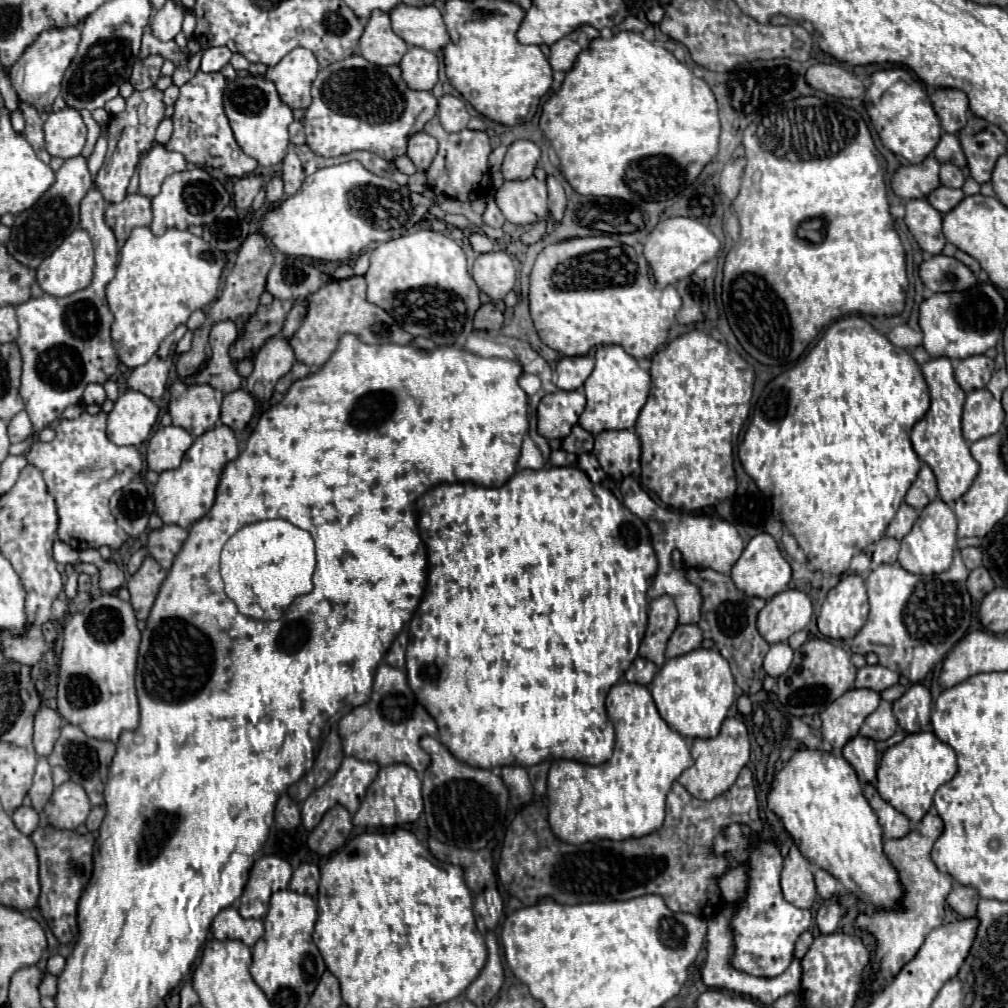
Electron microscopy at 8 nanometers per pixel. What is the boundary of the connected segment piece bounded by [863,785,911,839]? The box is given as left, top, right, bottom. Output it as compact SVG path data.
M865 785L863 793L865 793L865 799L869 801L869 805L873 807L873 811L879 817L879 825L883 829L885 839L899 839L901 835L907 835L911 831L909 819L905 815L901 815L899 811L895 811L889 803L885 803L877 795L877 789L873 785Z

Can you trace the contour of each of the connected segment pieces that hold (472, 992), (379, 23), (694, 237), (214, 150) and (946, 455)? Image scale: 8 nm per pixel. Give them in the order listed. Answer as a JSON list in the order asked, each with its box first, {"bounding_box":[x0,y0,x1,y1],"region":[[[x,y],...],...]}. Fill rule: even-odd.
[{"bounding_box":[465,931,503,1007],"region":[[[493,931],[485,935],[487,949],[489,949],[489,959],[481,971],[481,975],[467,987],[465,997],[475,1003],[477,1007],[485,1007],[501,989],[503,985],[503,967],[499,959],[499,949],[497,949],[497,937]]]},{"bounding_box":[359,11,407,65],"region":[[[373,11],[359,45],[361,55],[375,65],[397,65],[407,51],[405,41],[393,33],[389,13],[385,11]]]},{"bounding_box":[643,217,721,287],"region":[[[671,217],[671,219],[659,221],[659,225],[651,231],[651,235],[643,245],[643,255],[649,263],[649,269],[657,285],[667,287],[667,285],[673,285],[675,281],[681,281],[693,275],[701,263],[707,263],[717,255],[719,247],[721,247],[719,239],[705,225],[687,217]]]},{"bounding_box":[165,71,257,177],"region":[[[197,71],[197,75],[181,87],[179,99],[175,101],[173,137],[165,147],[183,153],[187,161],[199,167],[217,167],[229,177],[245,177],[257,169],[257,161],[245,155],[233,137],[223,111],[223,89],[225,77],[221,73]]]},{"bounding_box":[911,359,979,503],"region":[[[931,359],[923,363],[921,369],[931,391],[931,407],[925,417],[915,423],[911,431],[911,443],[917,457],[925,461],[935,473],[941,499],[945,503],[955,503],[957,499],[961,499],[961,495],[965,495],[965,491],[973,485],[979,473],[979,463],[973,459],[971,449],[961,435],[961,411],[965,403],[965,391],[961,391],[961,387],[957,385],[949,359]]]}]

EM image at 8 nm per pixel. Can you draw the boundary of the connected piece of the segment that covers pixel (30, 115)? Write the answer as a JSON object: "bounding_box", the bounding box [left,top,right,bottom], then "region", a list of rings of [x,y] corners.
{"bounding_box":[19,101,51,163],"region":[[[19,101],[19,109],[23,113],[23,119],[25,119],[25,139],[29,141],[29,145],[35,149],[37,157],[43,161],[43,163],[49,163],[51,161],[51,155],[45,151],[45,141],[43,141],[43,119],[39,117],[39,111],[25,103],[25,101]]]}

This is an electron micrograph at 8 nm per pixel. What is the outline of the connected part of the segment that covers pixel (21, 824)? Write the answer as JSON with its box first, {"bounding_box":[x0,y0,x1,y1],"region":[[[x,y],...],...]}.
{"bounding_box":[13,805,39,835],"region":[[[21,805],[21,807],[13,813],[13,823],[15,823],[15,827],[17,827],[23,835],[31,835],[31,833],[37,829],[37,825],[39,825],[39,815],[37,815],[37,811],[35,811],[33,807]]]}

